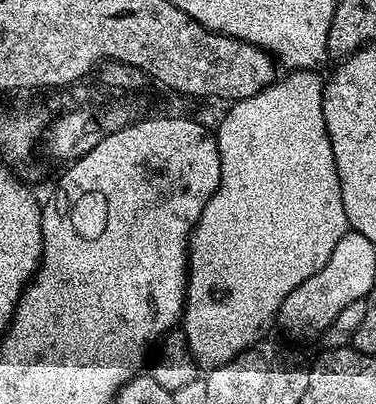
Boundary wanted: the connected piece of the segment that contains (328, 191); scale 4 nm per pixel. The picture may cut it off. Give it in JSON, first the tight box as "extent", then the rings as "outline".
{"extent":[182,69,350,371],"outline":[[[310,69],[289,72],[284,75],[288,77],[281,76],[262,91],[258,91],[258,95],[250,95],[250,99],[242,99],[229,104],[228,114],[221,121],[220,130],[215,130],[216,146],[222,154],[222,176],[220,186],[209,199],[208,208],[202,211],[200,224],[192,233],[188,250],[189,283],[182,314],[182,332],[186,335],[190,351],[201,370],[211,371],[220,365],[230,363],[238,354],[246,352],[256,342],[265,340],[267,333],[264,332],[277,320],[282,307],[282,299],[286,299],[286,295],[290,295],[294,287],[310,279],[310,275],[322,271],[322,267],[326,267],[326,259],[330,259],[330,251],[338,247],[338,239],[342,239],[342,235],[349,232],[350,226],[346,219],[342,191],[338,183],[338,171],[334,163],[334,151],[330,147],[330,135],[326,131],[326,119],[322,115],[324,81],[318,74],[319,72]]]}

